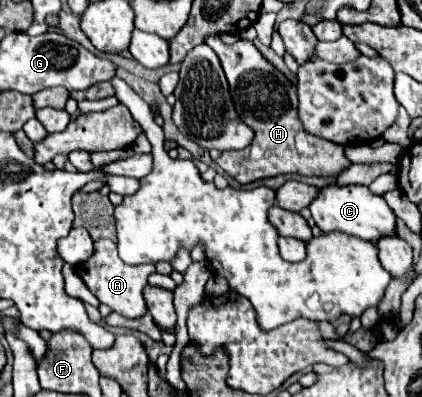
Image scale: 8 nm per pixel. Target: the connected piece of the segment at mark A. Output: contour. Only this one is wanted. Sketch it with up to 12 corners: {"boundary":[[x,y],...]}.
{"boundary":[[94,242],[76,266],[88,290],[126,318],[146,314],[154,264],[128,266],[116,242]]}

